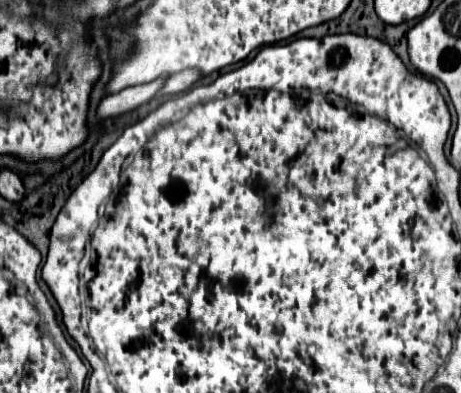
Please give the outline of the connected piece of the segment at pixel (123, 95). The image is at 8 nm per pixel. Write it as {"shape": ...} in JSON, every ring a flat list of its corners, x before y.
{"shape":[[160,76,160,80,154,80,150,84,142,84,142,86,138,84,138,86,126,88,124,92,116,92,112,96,106,96,98,106,98,116,100,118,118,116,118,114,138,108,140,104,148,102,164,86,164,80,168,80,168,76]]}

